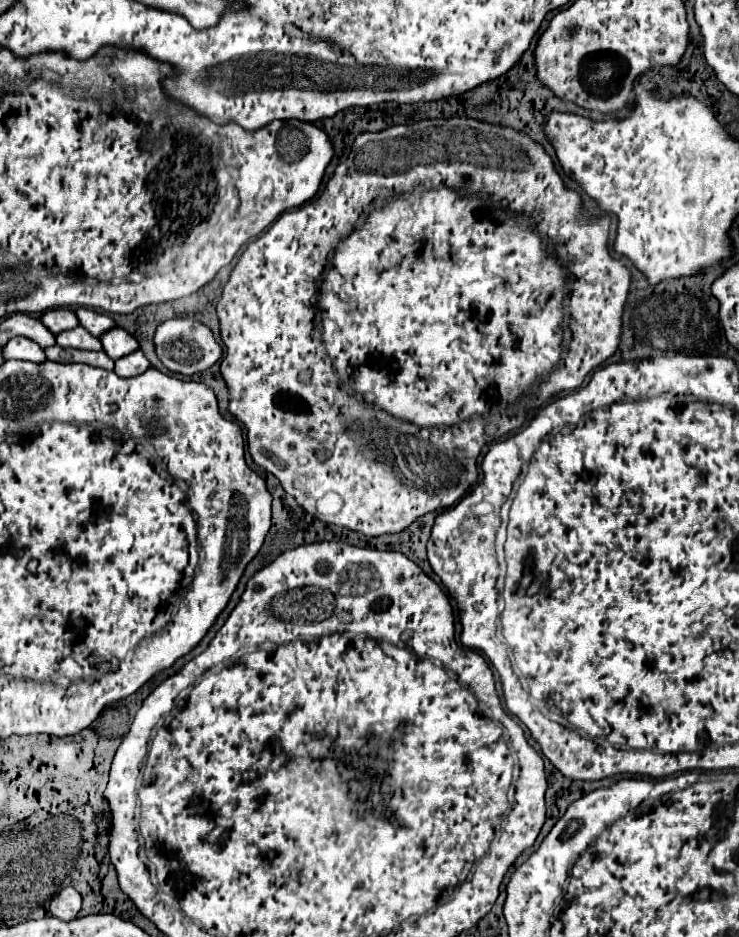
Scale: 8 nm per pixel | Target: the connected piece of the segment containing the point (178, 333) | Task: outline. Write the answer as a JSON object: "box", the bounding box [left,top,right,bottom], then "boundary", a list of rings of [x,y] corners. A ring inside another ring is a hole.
{"box":[154,317,222,375],"boundary":[[[174,317],[174,319],[160,323],[154,333],[154,347],[156,347],[158,359],[164,363],[164,367],[172,373],[182,373],[182,375],[194,375],[194,373],[206,371],[222,355],[222,349],[216,343],[212,331],[206,325],[186,319],[186,317]]]}

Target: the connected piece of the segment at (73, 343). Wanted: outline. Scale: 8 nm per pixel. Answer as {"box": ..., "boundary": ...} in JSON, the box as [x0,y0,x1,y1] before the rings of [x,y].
{"box":[56,327,102,351],"boundary":[[[74,327],[74,329],[58,333],[56,335],[56,343],[60,347],[74,347],[74,349],[90,349],[90,351],[102,349],[100,339],[92,337],[86,329],[80,329],[80,327]]]}

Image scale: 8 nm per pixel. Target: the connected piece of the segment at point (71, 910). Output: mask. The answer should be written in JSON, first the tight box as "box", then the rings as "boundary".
{"box":[50,887,82,921],"boundary":[[[66,887],[62,889],[50,903],[50,913],[58,919],[64,919],[64,921],[70,921],[78,915],[80,911],[80,905],[82,905],[82,895],[74,889],[74,887]]]}

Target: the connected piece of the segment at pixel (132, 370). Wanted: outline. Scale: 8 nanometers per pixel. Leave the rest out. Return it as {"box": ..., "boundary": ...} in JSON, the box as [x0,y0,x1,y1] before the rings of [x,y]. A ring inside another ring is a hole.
{"box":[114,351,150,377],"boundary":[[[132,351],[114,361],[114,373],[118,377],[136,377],[144,373],[148,367],[150,367],[150,361],[140,351]]]}

